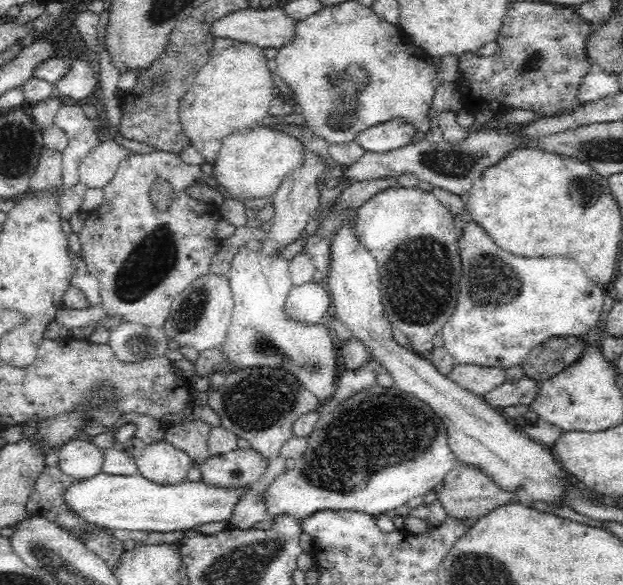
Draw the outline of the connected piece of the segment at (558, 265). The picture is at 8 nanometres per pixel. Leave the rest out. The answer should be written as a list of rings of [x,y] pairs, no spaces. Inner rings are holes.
[[[472,218],[465,221],[458,239],[462,268],[459,298],[454,313],[439,333],[444,341],[443,348],[455,365],[494,367],[510,372],[530,355],[534,347],[550,337],[570,335],[578,338],[598,322],[604,291],[589,280],[587,273],[573,259],[564,255],[548,259],[518,259],[504,251],[479,223]]]

